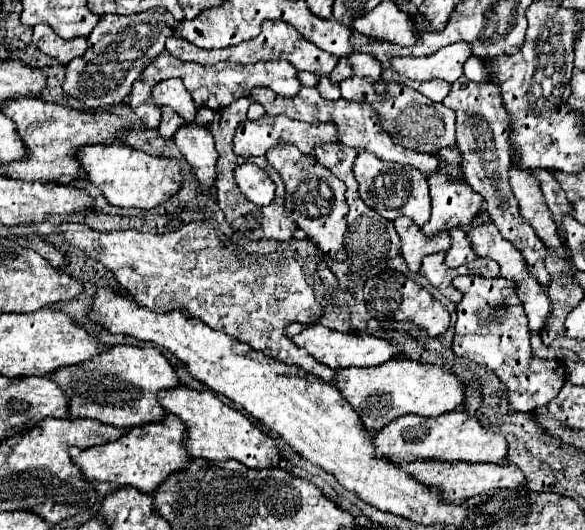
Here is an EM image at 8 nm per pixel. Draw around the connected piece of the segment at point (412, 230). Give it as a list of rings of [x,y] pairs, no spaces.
[[[408,217],[394,219],[394,227],[400,235],[402,257],[410,269],[410,273],[418,273],[422,259],[430,253],[444,253],[448,249],[448,233],[440,233],[440,237],[424,237],[420,227],[414,225]]]

